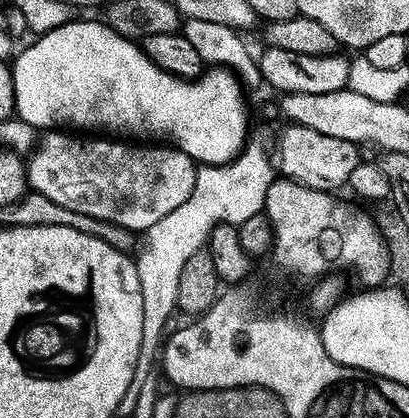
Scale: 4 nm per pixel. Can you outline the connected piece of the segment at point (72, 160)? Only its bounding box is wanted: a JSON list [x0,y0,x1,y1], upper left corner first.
[26,129,197,233]

